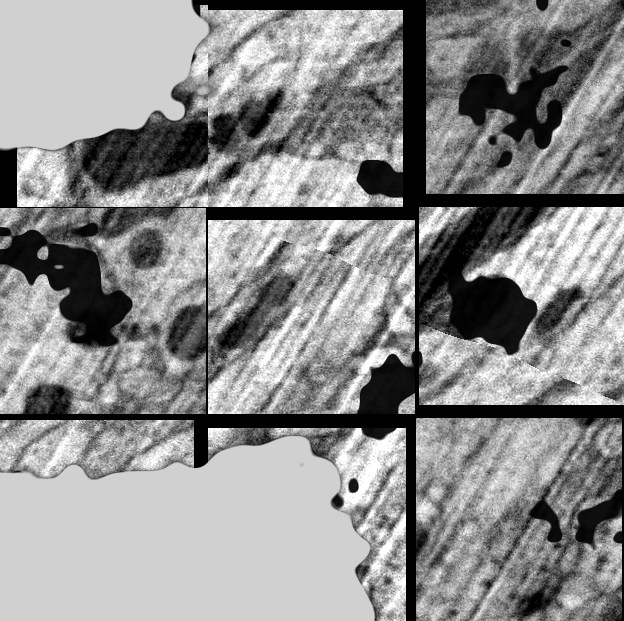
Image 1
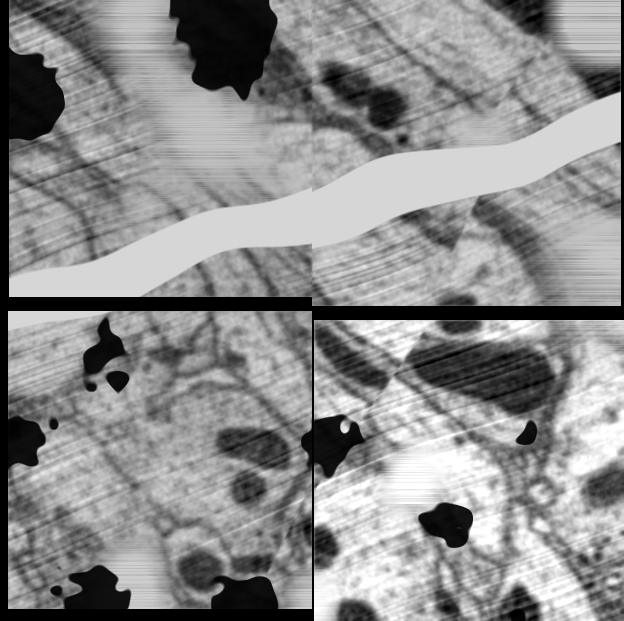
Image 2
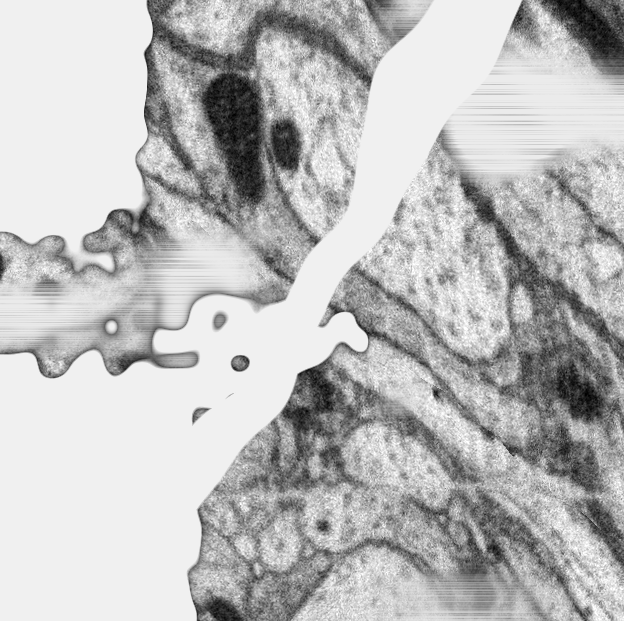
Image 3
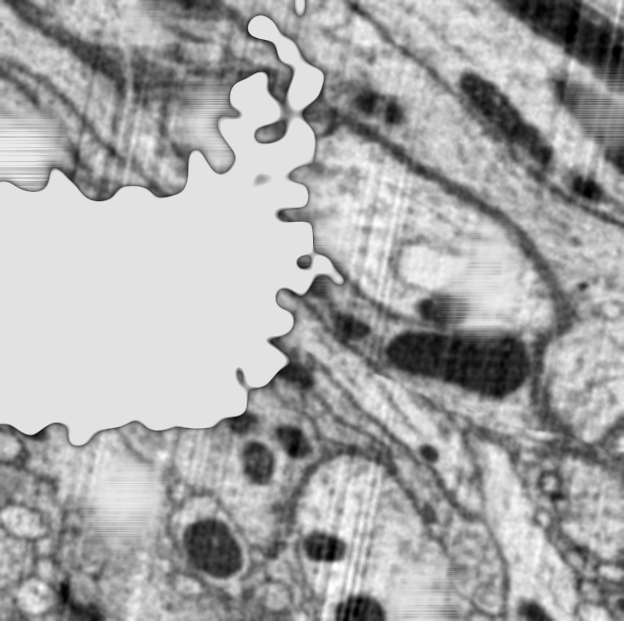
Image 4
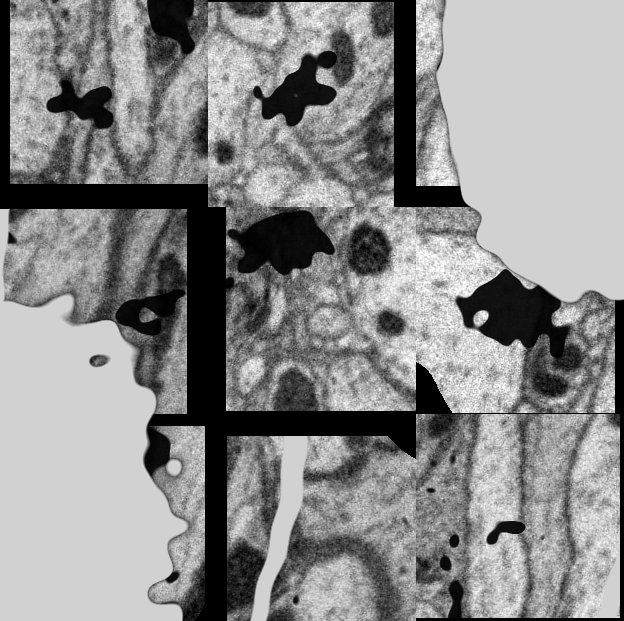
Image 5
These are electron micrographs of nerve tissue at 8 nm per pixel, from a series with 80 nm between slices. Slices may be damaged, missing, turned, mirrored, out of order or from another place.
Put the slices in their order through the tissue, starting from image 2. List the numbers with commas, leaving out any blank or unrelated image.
2, 1, 4, 3, 5

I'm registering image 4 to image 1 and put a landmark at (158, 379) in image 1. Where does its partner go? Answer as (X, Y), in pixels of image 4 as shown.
(248, 596)

